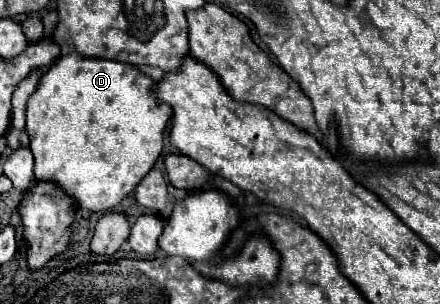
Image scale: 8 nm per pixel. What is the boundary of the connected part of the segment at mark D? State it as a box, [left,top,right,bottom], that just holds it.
[26,52,172,212]

